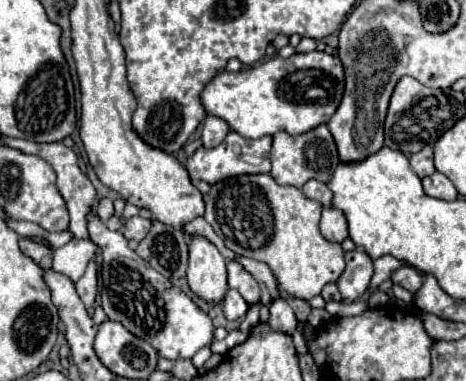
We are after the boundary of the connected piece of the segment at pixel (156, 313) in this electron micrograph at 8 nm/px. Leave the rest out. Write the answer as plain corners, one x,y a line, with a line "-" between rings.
89,212
87,214
89,238
103,252
103,290
101,306
109,320
121,322
133,336
149,342
161,358
179,360
193,358
201,348
213,342
213,324
207,312
203,312
187,294
171,284
169,278
161,276
149,266
147,260
141,260
135,250
129,248
127,238
121,232
113,232
105,222

